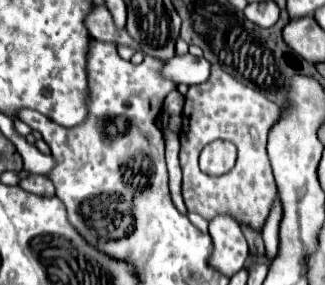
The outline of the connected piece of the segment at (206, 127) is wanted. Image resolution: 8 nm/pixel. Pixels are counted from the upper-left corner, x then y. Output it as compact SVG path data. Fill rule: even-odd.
M212 66L210 80L190 86L182 110L184 124L180 132L180 166L184 172L182 196L188 210L198 212L206 220L214 218L218 212L230 212L240 224L262 230L272 200L276 198L276 184L266 154L266 134L278 116L280 106L268 100L262 92L238 82L220 66ZM214 140L230 140L238 148L236 166L222 176L208 176L198 166L202 148Z

